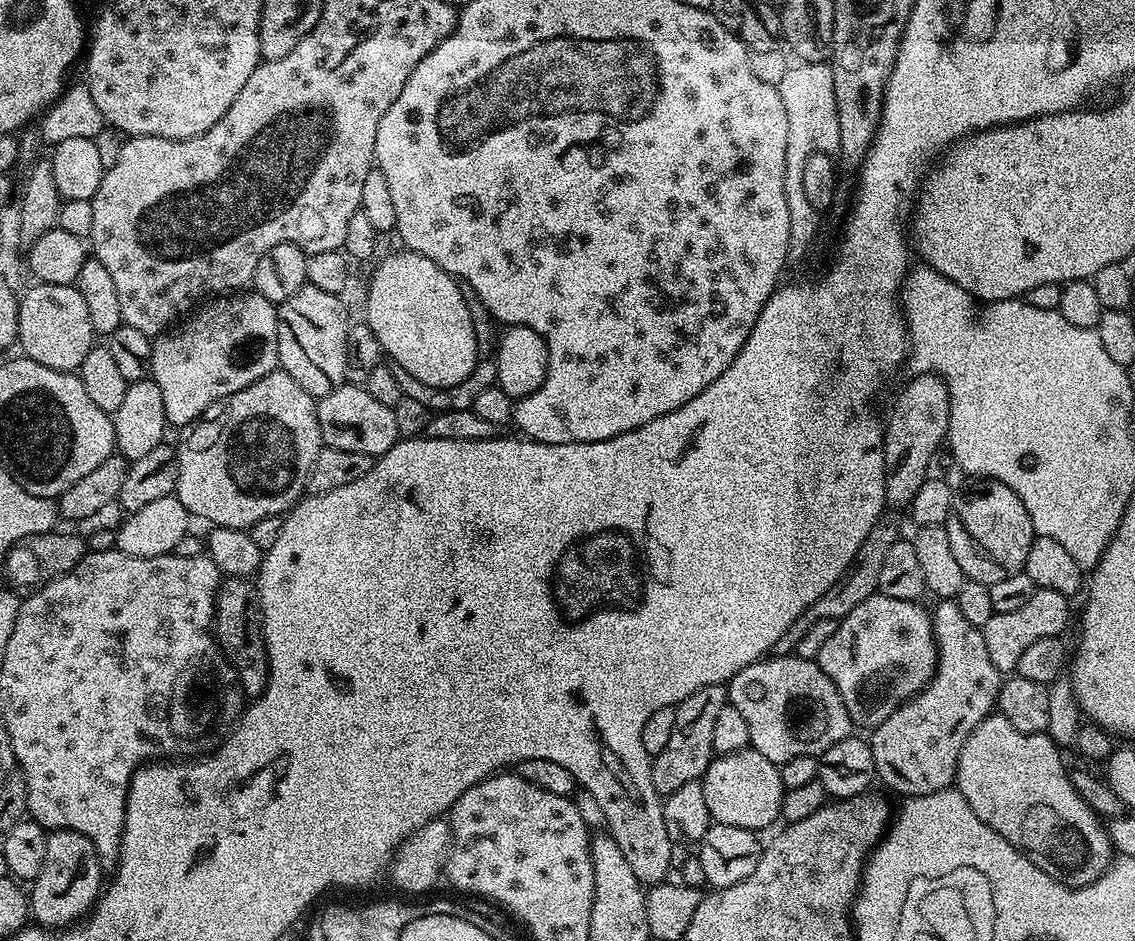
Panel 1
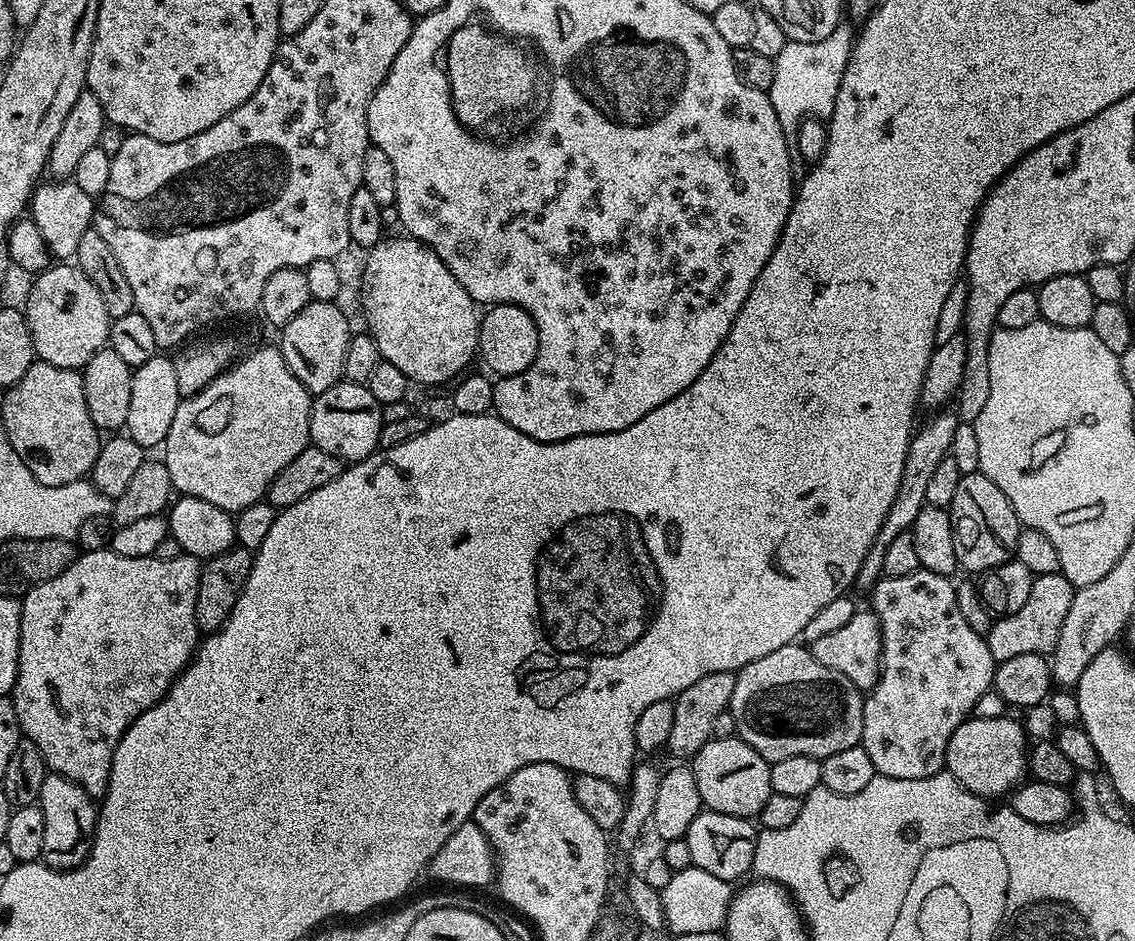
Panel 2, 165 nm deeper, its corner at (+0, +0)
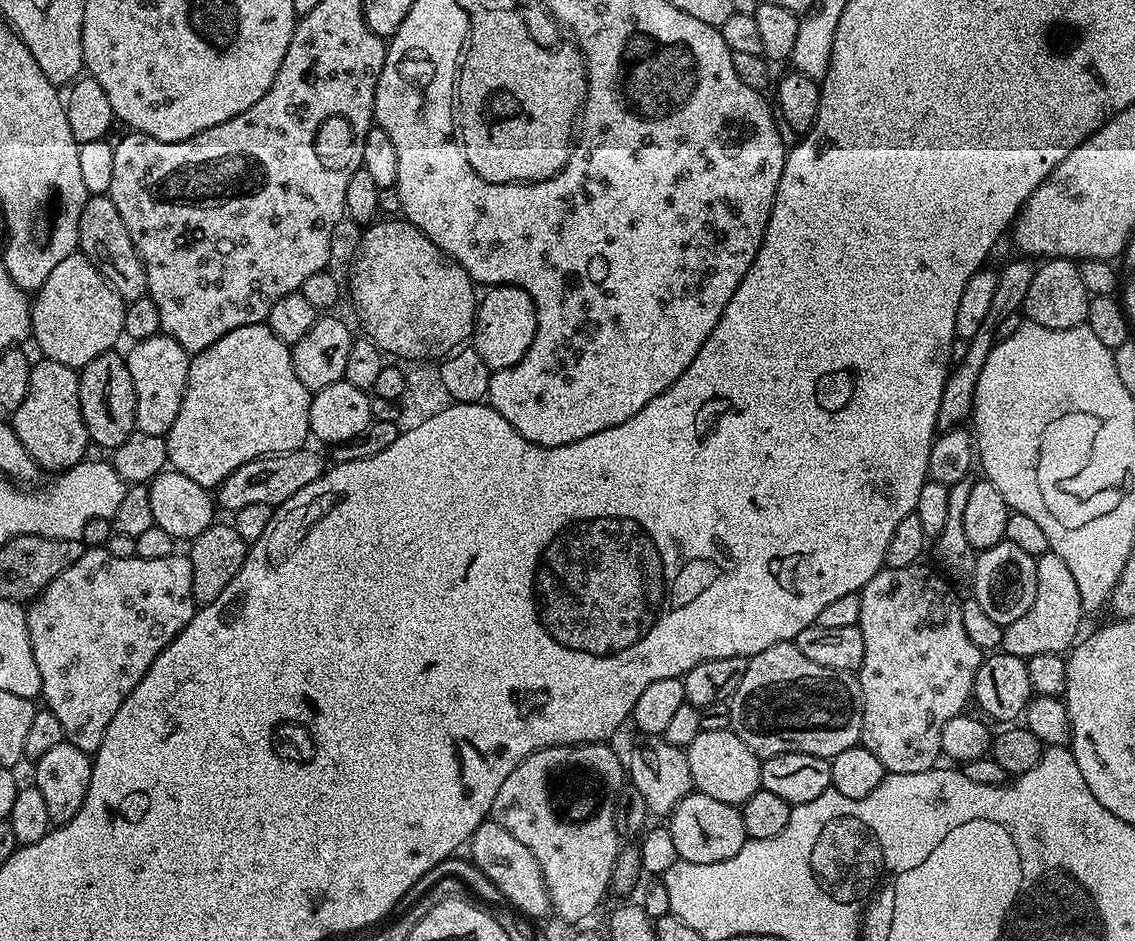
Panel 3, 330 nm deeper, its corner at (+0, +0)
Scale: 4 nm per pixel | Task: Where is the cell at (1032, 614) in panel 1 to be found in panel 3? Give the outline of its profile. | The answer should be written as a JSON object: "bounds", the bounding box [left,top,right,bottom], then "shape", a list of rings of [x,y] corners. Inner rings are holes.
{"bounds":[1002,550,1086,658],"shape":[[[1051,550],[1043,552],[1036,557],[1036,573],[1038,586],[1034,590],[1034,603],[1018,622],[1010,622],[1004,629],[1002,652],[1006,655],[1027,658],[1034,654],[1064,654],[1081,635],[1080,619],[1086,616],[1086,610],[1082,606],[1082,594],[1078,594],[1078,585],[1074,583],[1074,574],[1070,574],[1066,562]]]}

